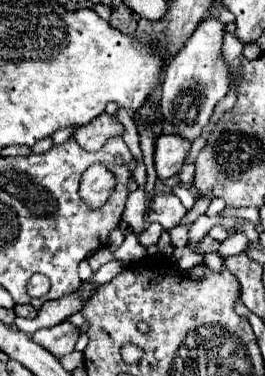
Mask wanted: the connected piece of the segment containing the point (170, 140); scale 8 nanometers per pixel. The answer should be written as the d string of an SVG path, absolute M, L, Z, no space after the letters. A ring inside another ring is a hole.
M162 134L156 140L156 152L154 152L154 164L160 180L166 180L174 174L180 172L188 150L190 150L190 140L182 138L180 134Z

